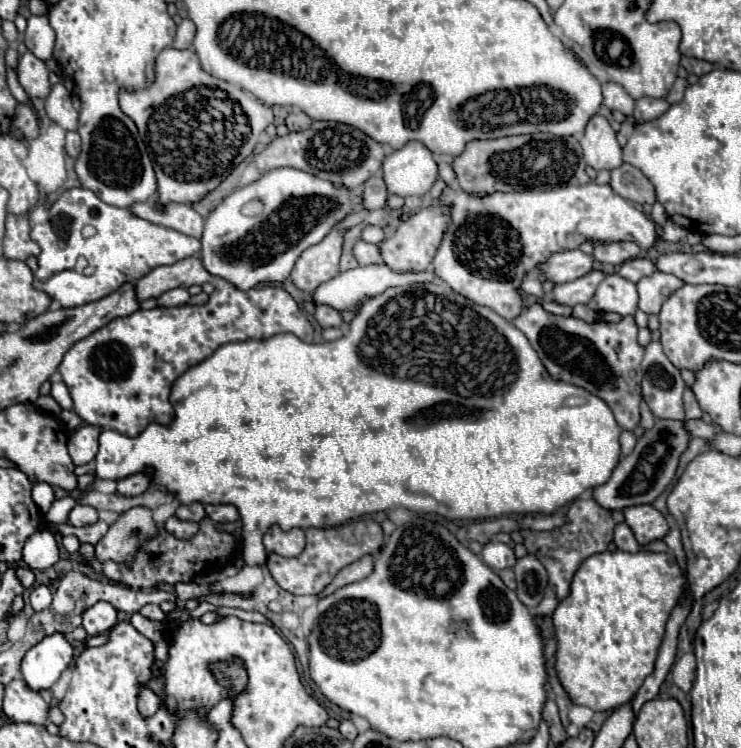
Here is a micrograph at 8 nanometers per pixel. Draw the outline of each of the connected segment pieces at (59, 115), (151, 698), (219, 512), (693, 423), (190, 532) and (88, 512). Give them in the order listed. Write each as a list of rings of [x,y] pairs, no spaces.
[[[58,82],[50,88],[46,98],[46,114],[64,130],[78,130],[78,112],[72,106],[70,92],[66,90],[64,82]]]
[[[146,688],[140,690],[138,708],[140,708],[140,714],[142,714],[142,716],[154,714],[154,712],[158,710],[158,704],[160,704],[160,700],[158,700],[158,696],[156,696],[154,692],[150,692],[150,690],[146,690]]]
[[[208,504],[206,506],[206,516],[218,524],[224,524],[224,522],[236,522],[238,520],[238,510],[230,504],[218,504],[218,506],[212,506]]]
[[[686,420],[684,422],[684,428],[692,436],[698,436],[698,438],[704,438],[704,440],[710,440],[718,432],[718,426],[716,424],[706,424],[704,420]]]
[[[168,518],[166,526],[164,526],[172,536],[176,538],[184,538],[188,540],[190,536],[194,536],[198,532],[198,524],[196,522],[184,522],[184,520],[178,520],[178,518]]]
[[[76,504],[70,514],[68,514],[68,524],[70,526],[90,526],[98,520],[98,512],[92,506],[84,506],[84,504]]]

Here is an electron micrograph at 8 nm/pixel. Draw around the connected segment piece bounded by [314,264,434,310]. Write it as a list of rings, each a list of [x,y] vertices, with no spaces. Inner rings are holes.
[[[374,264],[374,266],[364,266],[364,268],[354,268],[354,270],[342,272],[342,274],[334,276],[332,280],[320,284],[314,292],[316,292],[316,304],[330,304],[336,310],[348,310],[348,308],[354,308],[358,302],[362,302],[366,298],[382,294],[390,286],[404,286],[404,284],[410,284],[410,282],[428,282],[428,280],[434,280],[434,274],[430,274],[430,272],[398,274],[398,272],[392,272],[384,264]]]

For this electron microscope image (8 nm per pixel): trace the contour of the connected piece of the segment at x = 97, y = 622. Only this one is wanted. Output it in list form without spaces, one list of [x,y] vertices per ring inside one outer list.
[[[98,602],[98,604],[90,606],[88,610],[84,610],[82,618],[84,618],[82,624],[84,624],[84,630],[88,632],[88,636],[106,634],[116,624],[116,608],[108,602]]]

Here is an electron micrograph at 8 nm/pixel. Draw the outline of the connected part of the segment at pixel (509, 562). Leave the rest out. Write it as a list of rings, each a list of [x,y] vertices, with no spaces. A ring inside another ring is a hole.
[[[488,542],[482,550],[482,560],[494,570],[512,568],[516,564],[516,556],[514,556],[512,548],[502,542]]]

